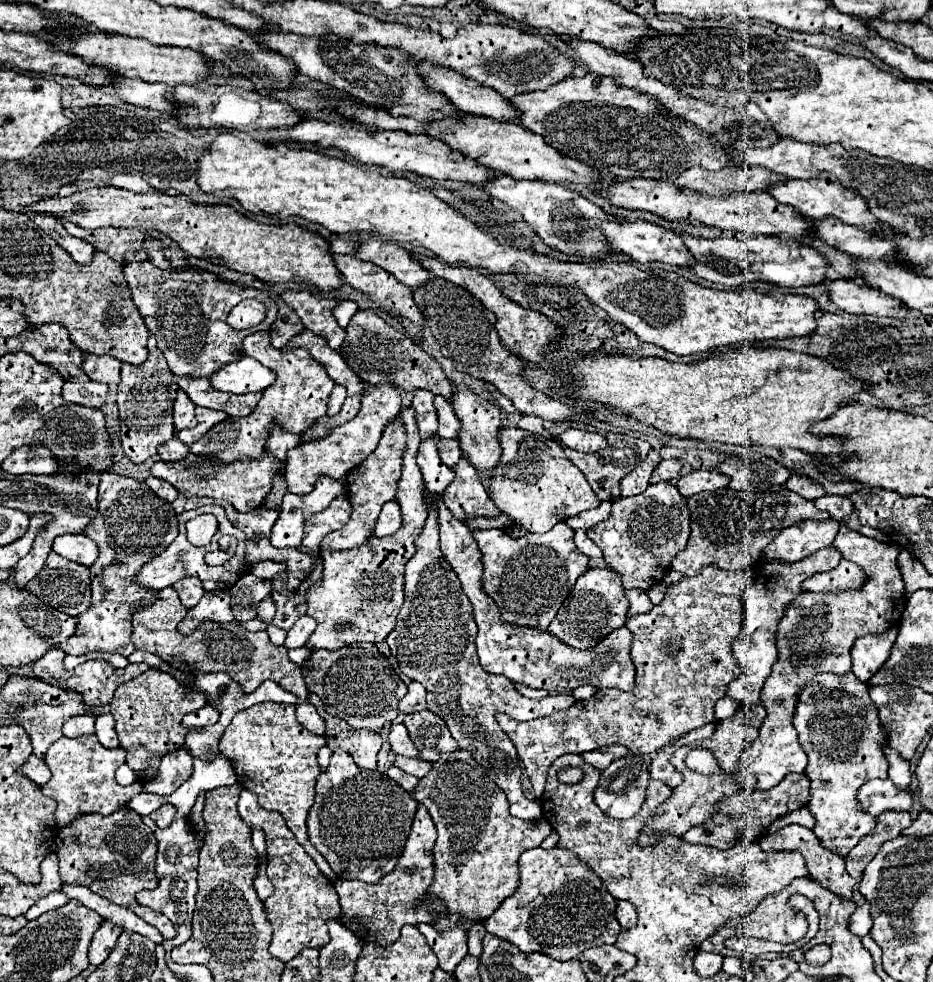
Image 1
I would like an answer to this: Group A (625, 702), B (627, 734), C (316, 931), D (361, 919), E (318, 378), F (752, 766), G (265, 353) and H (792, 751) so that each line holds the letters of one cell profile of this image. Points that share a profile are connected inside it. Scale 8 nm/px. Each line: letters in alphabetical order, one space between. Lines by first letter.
A B
C
D
E G
F H

